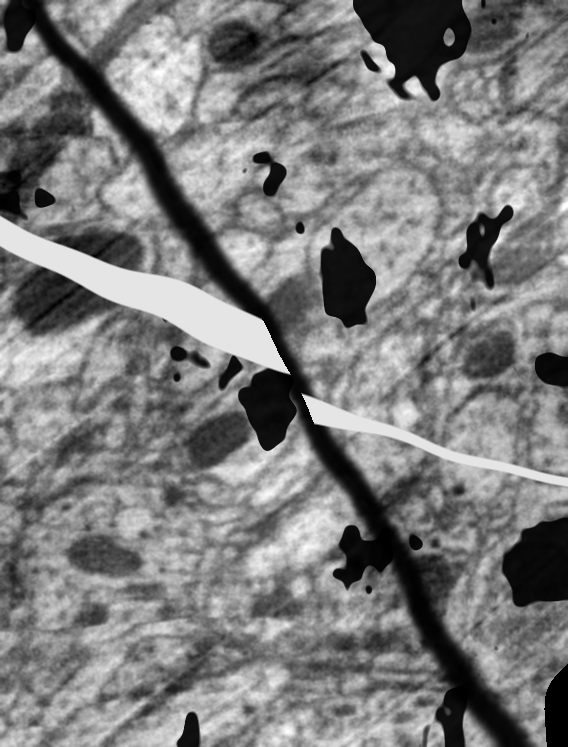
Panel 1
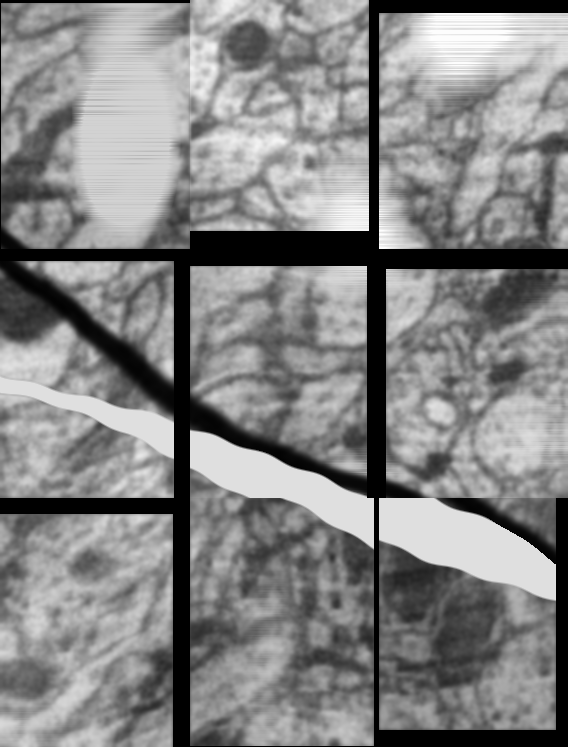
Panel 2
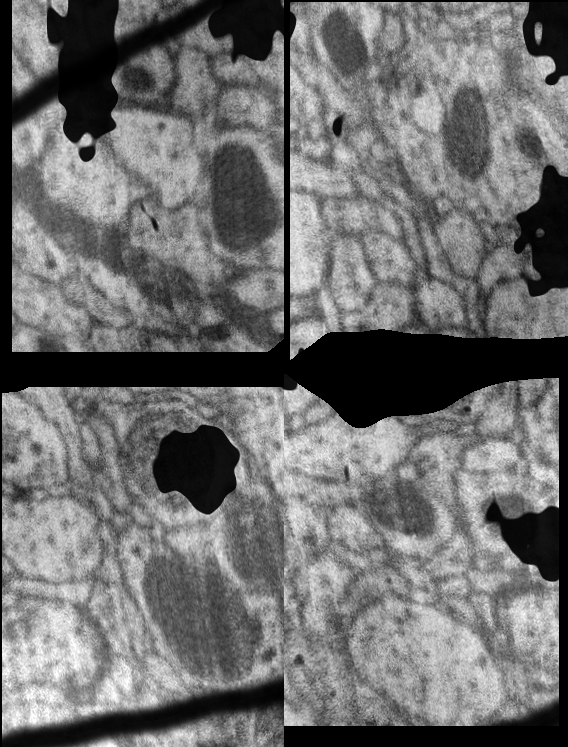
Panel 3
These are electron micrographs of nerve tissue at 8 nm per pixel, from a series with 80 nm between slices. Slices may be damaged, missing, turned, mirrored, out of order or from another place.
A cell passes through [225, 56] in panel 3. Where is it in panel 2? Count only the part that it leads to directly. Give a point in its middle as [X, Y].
[146, 307]

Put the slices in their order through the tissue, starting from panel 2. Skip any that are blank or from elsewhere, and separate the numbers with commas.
2, 1, 3

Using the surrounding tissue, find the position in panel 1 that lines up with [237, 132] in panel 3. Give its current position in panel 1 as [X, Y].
[157, 257]

